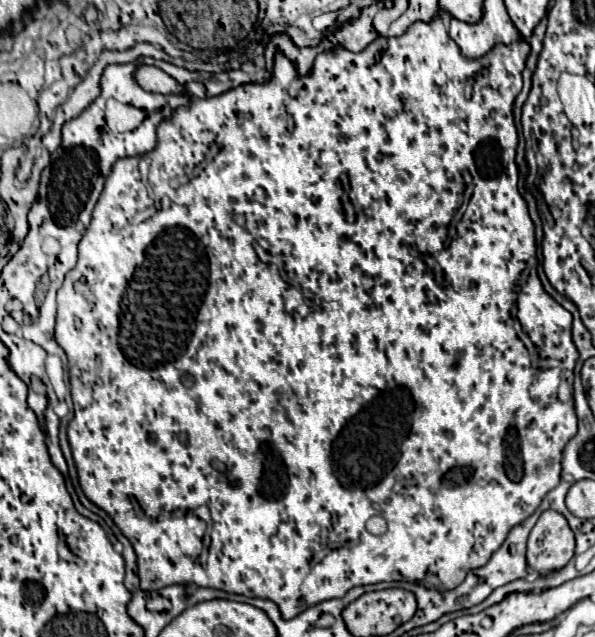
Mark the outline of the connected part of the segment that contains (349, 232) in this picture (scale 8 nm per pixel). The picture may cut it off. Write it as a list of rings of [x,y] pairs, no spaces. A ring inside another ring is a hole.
[[[442,18],[432,20],[430,24],[416,22],[412,24],[402,36],[396,38],[376,38],[370,46],[366,46],[360,54],[348,52],[344,48],[334,48],[330,52],[322,52],[318,60],[314,62],[312,74],[308,74],[304,80],[296,74],[294,64],[282,56],[276,54],[272,78],[266,84],[244,84],[240,88],[228,90],[214,98],[192,98],[188,106],[174,110],[170,120],[164,120],[158,126],[158,144],[150,152],[150,172],[148,172],[148,184],[152,188],[152,194],[148,192],[146,184],[140,178],[140,170],[136,166],[134,158],[118,160],[106,178],[104,192],[92,212],[92,222],[86,228],[84,238],[78,244],[78,262],[76,266],[66,274],[64,284],[58,290],[58,316],[56,316],[56,342],[62,346],[62,350],[68,356],[68,372],[70,372],[70,388],[72,388],[72,400],[74,400],[74,418],[68,424],[68,440],[72,448],[72,456],[78,468],[78,478],[84,494],[88,500],[92,500],[98,508],[102,508],[114,524],[122,530],[122,534],[132,542],[134,552],[138,556],[138,576],[140,576],[140,588],[142,590],[160,590],[172,584],[196,584],[204,588],[220,588],[230,594],[244,594],[244,596],[258,596],[268,598],[278,604],[280,614],[284,620],[292,620],[308,606],[314,606],[322,600],[330,598],[342,598],[348,590],[354,586],[366,586],[366,584],[378,584],[378,582],[394,582],[394,580],[406,580],[406,582],[420,582],[426,588],[434,588],[440,592],[456,588],[470,570],[476,570],[484,566],[492,552],[504,544],[508,532],[526,520],[530,514],[536,512],[542,498],[556,488],[560,482],[562,472],[562,450],[568,444],[570,438],[576,436],[576,412],[574,412],[574,400],[572,400],[572,380],[574,380],[574,364],[578,360],[576,346],[572,344],[572,314],[566,312],[560,304],[556,304],[542,288],[538,272],[536,272],[536,238],[534,238],[534,224],[528,216],[528,206],[524,198],[518,192],[518,166],[514,162],[516,146],[518,146],[518,132],[514,126],[512,116],[512,104],[518,92],[522,90],[522,70],[524,62],[531,48],[524,42],[512,42],[508,46],[498,44],[494,50],[478,60],[466,60],[458,46],[448,38],[446,26]],[[294,82],[302,82],[300,92],[296,98],[288,94],[290,86]],[[472,84],[470,98],[466,98],[464,86]],[[346,174],[350,180],[350,200],[356,210],[354,222],[346,220],[344,206],[342,206],[342,180],[340,176]],[[178,178],[188,178],[188,182],[178,184]],[[278,256],[282,264],[272,264],[272,258]],[[218,464],[224,464],[224,470],[218,470]],[[206,504],[210,510],[212,526],[196,514],[196,510]],[[378,510],[388,522],[388,530],[382,536],[374,536],[366,530],[366,520],[370,516],[376,516]]]

